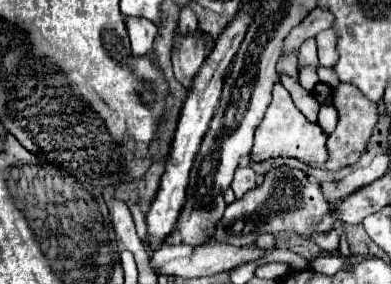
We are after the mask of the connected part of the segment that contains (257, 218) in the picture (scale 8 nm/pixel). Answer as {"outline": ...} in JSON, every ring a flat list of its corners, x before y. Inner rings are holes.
{"outline":[[271,166,265,174,263,182,249,190,243,198,235,200,227,206,225,216,217,224,215,240,227,242,233,246,251,246,255,244,257,236,265,234,299,234,311,238,319,248,331,250,335,256,339,256,339,236,335,230,329,232,317,232,317,226,321,220,333,212,333,206,325,200,323,190,319,184,313,184,309,176,299,168,289,166]]}

